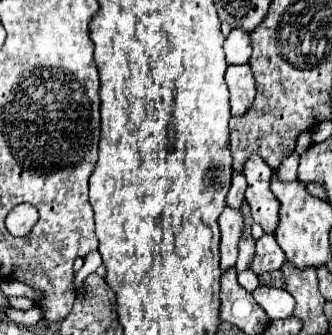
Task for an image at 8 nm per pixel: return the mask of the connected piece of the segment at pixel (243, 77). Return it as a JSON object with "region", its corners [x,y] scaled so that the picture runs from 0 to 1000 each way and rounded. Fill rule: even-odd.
{"region":[[[750,194],[684,200],[678,242],[696,272],[696,343],[732,349],[768,296],[768,236]]]}

